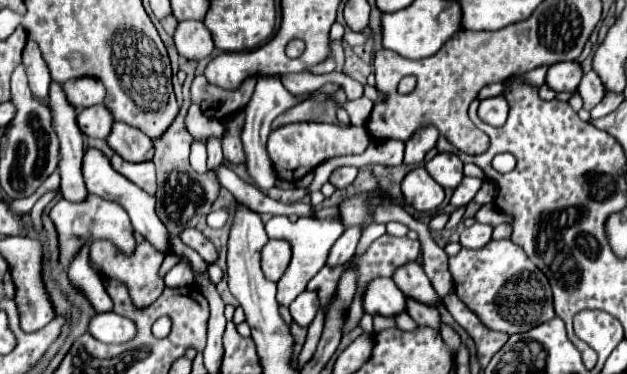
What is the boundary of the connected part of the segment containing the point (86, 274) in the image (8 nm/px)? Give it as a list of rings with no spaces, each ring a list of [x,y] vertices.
[[[92,240],[78,250],[76,260],[70,264],[70,280],[88,296],[88,300],[92,302],[96,312],[108,312],[108,310],[112,310],[114,304],[112,304],[108,292],[104,290],[100,276],[88,266],[90,244],[92,244]]]

